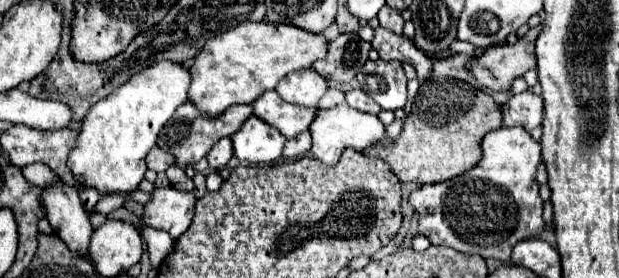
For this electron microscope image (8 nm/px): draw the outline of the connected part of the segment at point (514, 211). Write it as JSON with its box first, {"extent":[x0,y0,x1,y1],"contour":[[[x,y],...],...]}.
{"extent":[409,127,543,261],"contour":[[[501,127],[481,139],[481,153],[481,161],[471,171],[443,183],[423,185],[411,193],[409,201],[419,213],[419,233],[433,245],[509,261],[519,241],[539,237],[543,231],[543,201],[535,179],[541,145],[525,129]]]}

